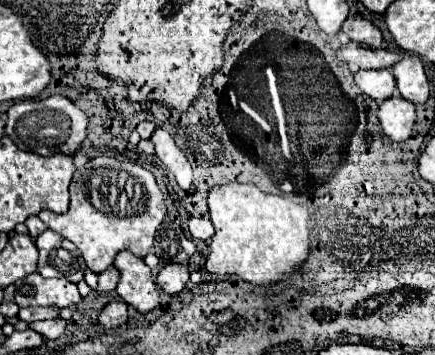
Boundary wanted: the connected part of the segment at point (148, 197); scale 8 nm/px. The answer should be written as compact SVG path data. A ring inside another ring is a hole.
M99 156L75 172L69 192L71 192L71 204L65 214L41 210L37 216L47 224L47 228L71 240L79 248L81 256L85 258L87 268L91 268L95 274L107 270L113 264L115 254L121 250L131 250L135 256L141 256L141 258L145 258L151 252L155 242L155 232L161 226L167 210L165 210L163 194L149 170L133 162L121 162L109 156Z

